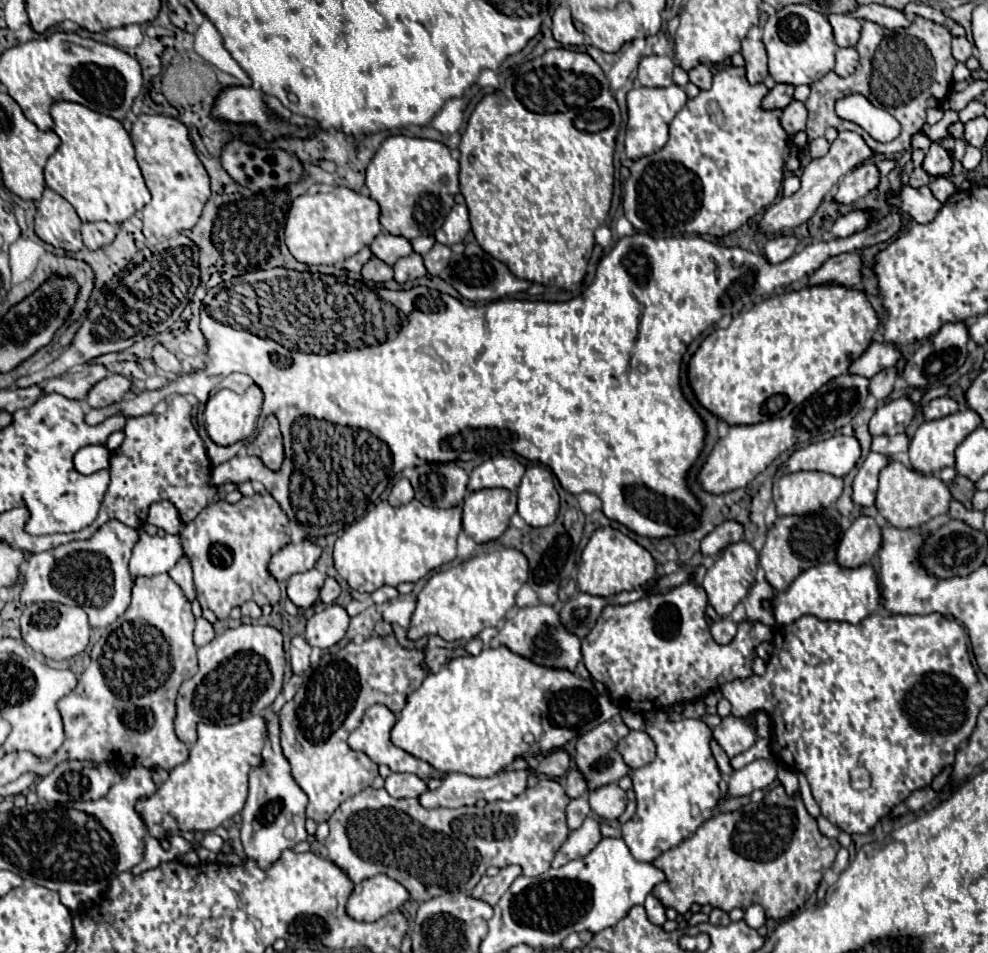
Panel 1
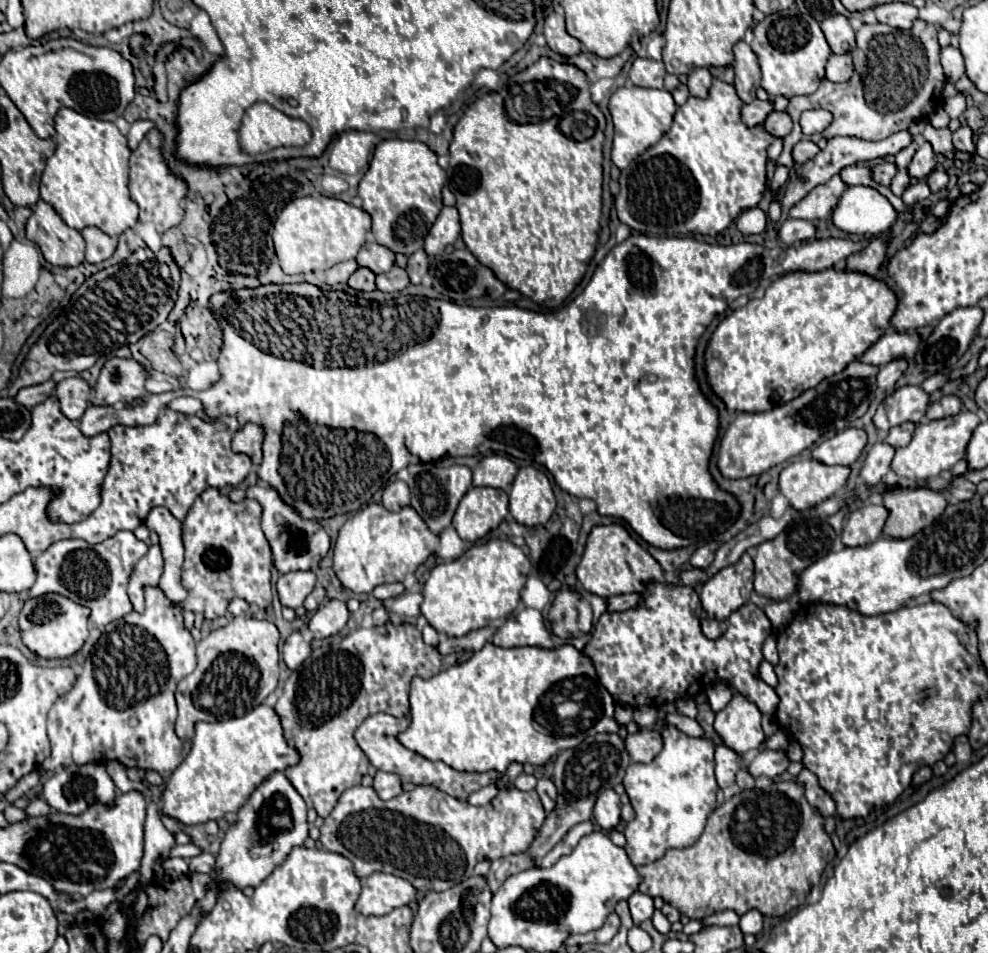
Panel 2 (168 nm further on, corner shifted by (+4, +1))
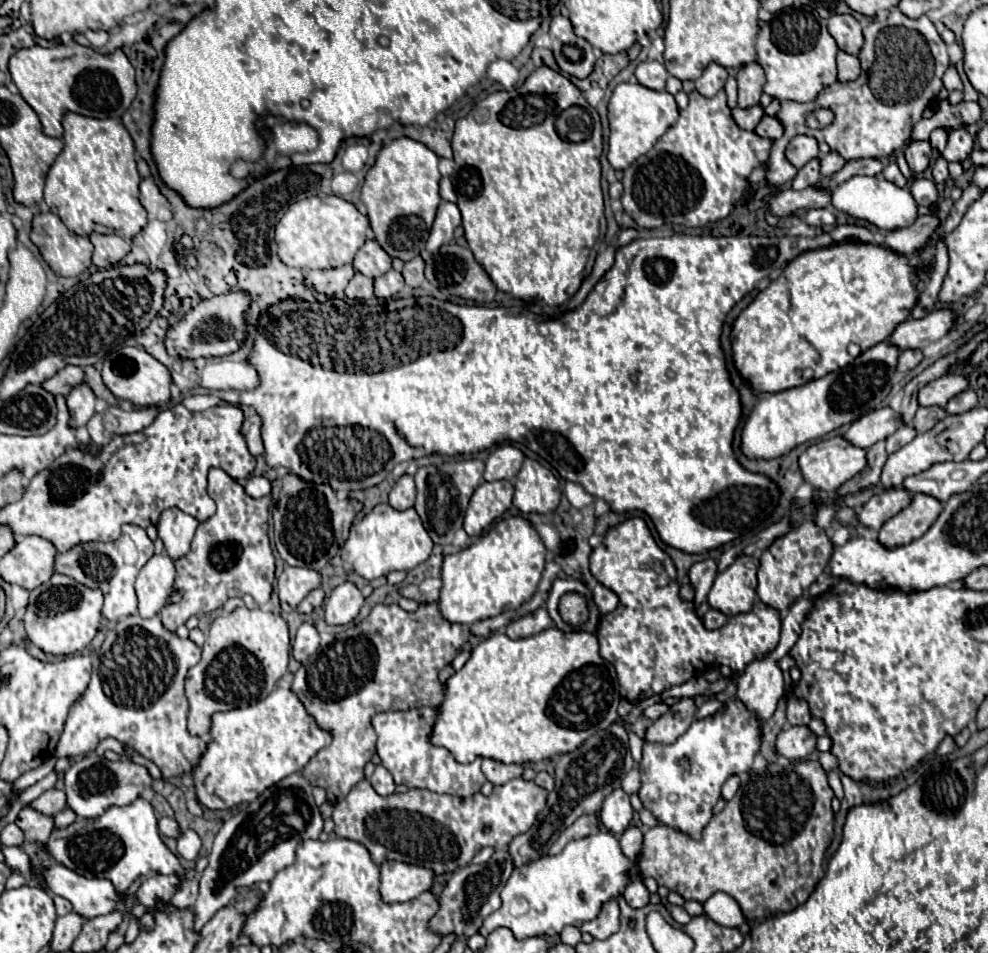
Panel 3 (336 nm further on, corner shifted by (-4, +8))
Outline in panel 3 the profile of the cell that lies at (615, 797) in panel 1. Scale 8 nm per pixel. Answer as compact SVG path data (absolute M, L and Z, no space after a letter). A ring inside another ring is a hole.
M618 788L606 796L602 810L600 810L600 820L610 832L622 834L632 822L632 812L634 810L630 806L628 794L622 788Z

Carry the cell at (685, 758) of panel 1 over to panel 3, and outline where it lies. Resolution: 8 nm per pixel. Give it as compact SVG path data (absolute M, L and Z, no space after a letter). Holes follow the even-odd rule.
M730 700L730 706L726 708L726 712L718 712L714 716L694 720L690 724L690 728L674 744L664 746L664 744L644 742L642 760L638 762L640 782L642 782L638 796L644 804L644 808L650 810L662 826L674 828L678 832L688 834L694 840L700 840L702 830L706 828L706 824L712 818L712 808L716 806L716 802L720 798L722 784L726 782L726 778L730 774L742 774L744 770L748 770L754 756L758 754L758 748L760 748L760 726L758 726L754 714L750 714L742 706L742 702Z

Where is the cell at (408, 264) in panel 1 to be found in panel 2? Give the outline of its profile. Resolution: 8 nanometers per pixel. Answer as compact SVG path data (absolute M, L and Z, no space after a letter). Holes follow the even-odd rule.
M394 265L388 273L376 277L376 287L384 293L398 293L398 291L406 289L408 283L410 283L410 279L408 279L406 271L400 269L398 265Z

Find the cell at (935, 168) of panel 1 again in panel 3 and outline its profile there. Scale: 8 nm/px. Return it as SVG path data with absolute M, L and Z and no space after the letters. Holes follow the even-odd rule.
M910 142L908 148L906 148L906 160L908 160L908 166L914 170L914 172L924 172L928 166L930 166L930 158L932 158L932 146L930 142Z

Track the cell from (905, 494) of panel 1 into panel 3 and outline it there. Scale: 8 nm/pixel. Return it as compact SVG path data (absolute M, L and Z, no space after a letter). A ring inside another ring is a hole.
M912 494L912 502L882 526L880 542L888 542L888 548L892 548L920 538L936 522L940 510L940 500L928 494Z

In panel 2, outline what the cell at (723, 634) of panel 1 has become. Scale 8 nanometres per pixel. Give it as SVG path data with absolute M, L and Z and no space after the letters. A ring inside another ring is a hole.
M702 619L702 633L708 639L718 639L726 631L724 621L714 621L714 619Z

